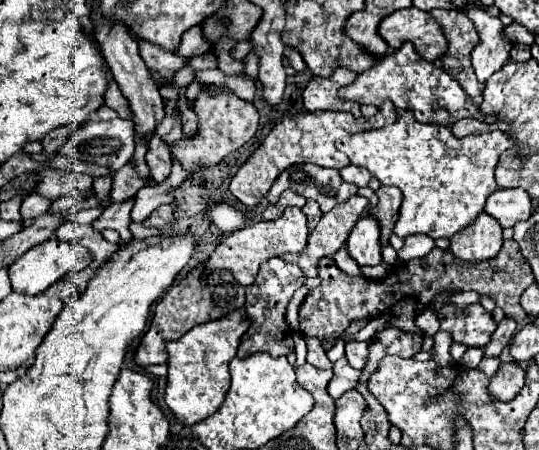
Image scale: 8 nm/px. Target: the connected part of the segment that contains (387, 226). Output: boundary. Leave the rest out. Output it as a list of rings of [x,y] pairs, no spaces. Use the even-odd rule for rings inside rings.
[[[381,186],[377,190],[379,196],[379,204],[371,210],[371,216],[375,216],[375,220],[379,222],[381,228],[381,246],[389,244],[389,236],[393,234],[393,226],[397,222],[397,214],[399,214],[399,206],[401,206],[401,190],[399,188],[387,188]]]

